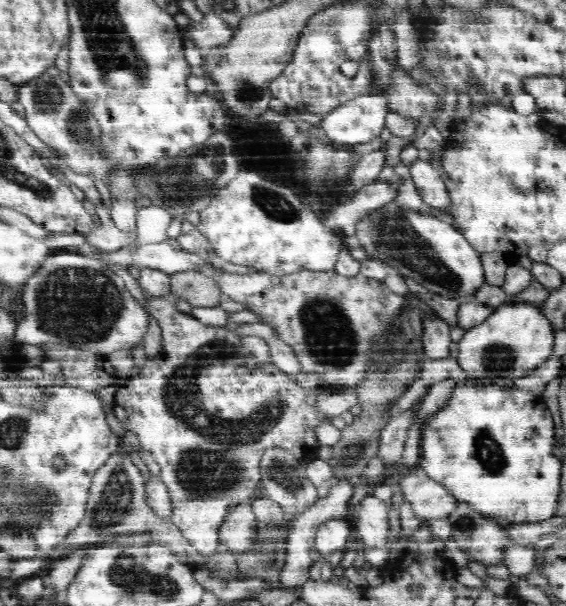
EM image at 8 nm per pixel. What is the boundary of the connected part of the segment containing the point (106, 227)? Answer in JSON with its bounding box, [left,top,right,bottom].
[84,202,138,253]

